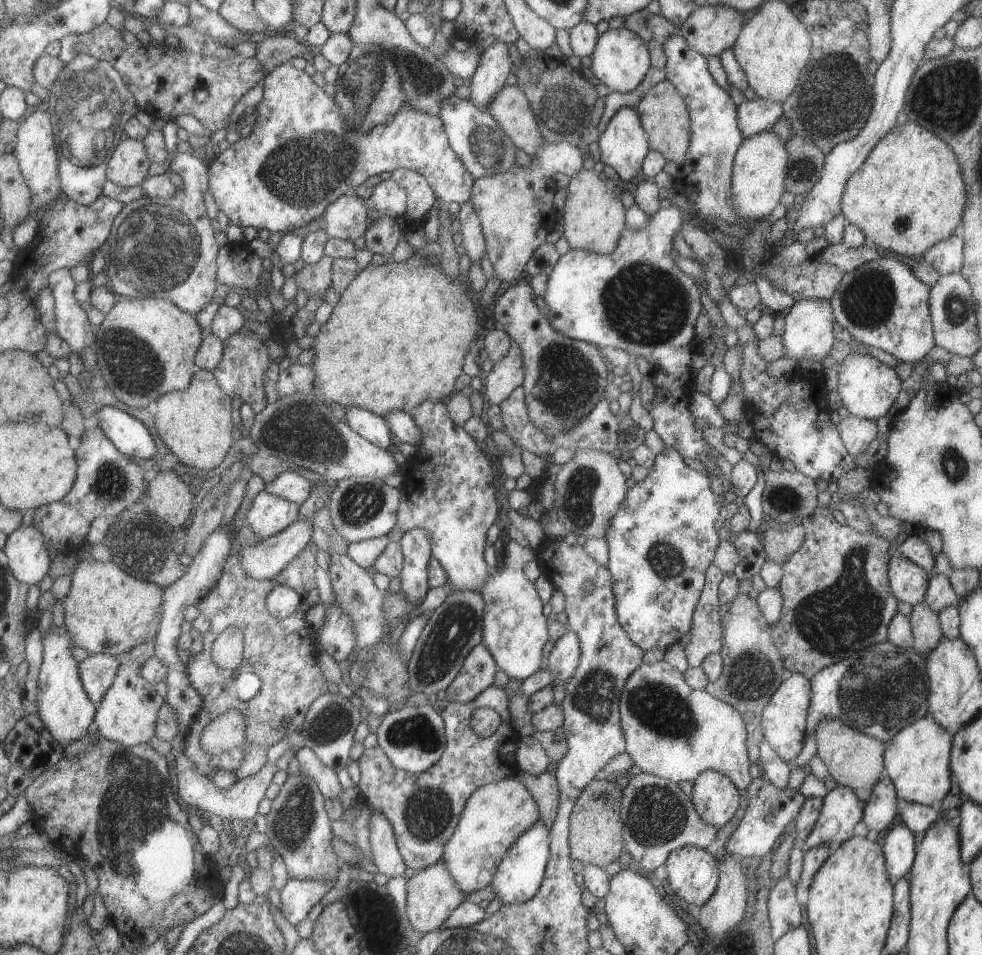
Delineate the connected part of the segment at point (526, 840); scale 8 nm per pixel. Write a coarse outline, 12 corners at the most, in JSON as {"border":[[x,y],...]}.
{"border":[[537,820],[503,854],[490,882],[523,904],[543,880],[549,831]]}

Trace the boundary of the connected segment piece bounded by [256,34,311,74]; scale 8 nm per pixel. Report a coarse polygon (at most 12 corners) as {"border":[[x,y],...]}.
{"border":[[276,34],[256,44],[269,74],[283,62],[311,53],[304,40]]}

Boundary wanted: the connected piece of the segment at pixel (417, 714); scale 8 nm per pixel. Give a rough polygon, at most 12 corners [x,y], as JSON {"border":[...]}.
{"border":[[432,705],[386,713],[374,733],[391,765],[419,774],[445,750]]}

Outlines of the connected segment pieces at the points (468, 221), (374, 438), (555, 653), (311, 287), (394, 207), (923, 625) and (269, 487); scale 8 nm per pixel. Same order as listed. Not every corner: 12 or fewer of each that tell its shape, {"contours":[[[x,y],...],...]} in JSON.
{"contours":[[[470,202],[460,206],[461,244],[469,262],[479,263],[486,245]],[[361,408],[346,410],[347,423],[374,446],[391,444],[381,416]],[[567,631],[545,666],[551,683],[562,686],[579,662],[576,635]],[[333,258],[305,265],[293,276],[308,297],[333,284]],[[391,178],[372,189],[368,203],[379,215],[406,213],[406,191]],[[923,603],[908,615],[912,647],[924,659],[943,634],[938,618]],[[295,470],[264,481],[264,490],[301,506],[311,480]]]}

